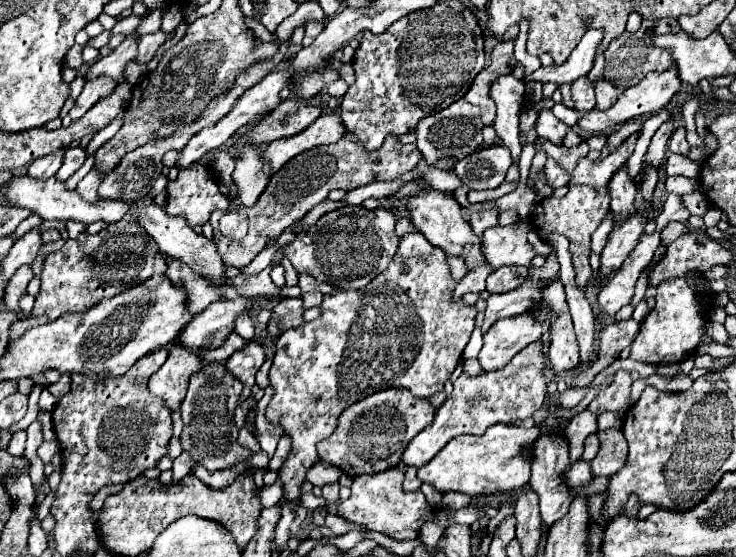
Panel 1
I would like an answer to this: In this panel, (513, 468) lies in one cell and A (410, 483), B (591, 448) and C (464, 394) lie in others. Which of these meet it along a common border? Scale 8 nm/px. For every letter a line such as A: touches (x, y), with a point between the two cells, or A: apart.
A: touches (418, 477)
B: apart
C: touches (464, 434)

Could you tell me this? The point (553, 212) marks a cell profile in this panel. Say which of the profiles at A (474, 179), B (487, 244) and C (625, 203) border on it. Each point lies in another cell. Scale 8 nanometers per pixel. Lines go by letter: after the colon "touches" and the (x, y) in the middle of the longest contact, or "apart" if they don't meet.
A: apart
B: touches (530, 224)
C: touches (608, 187)

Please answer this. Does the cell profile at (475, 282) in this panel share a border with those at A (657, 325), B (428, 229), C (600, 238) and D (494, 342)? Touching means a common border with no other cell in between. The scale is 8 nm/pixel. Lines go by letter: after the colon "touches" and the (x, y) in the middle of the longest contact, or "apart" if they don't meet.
A: apart
B: touches (477, 266)
C: apart
D: apart

